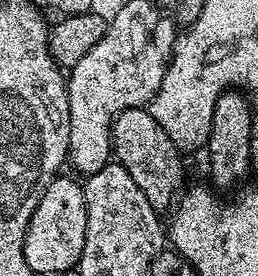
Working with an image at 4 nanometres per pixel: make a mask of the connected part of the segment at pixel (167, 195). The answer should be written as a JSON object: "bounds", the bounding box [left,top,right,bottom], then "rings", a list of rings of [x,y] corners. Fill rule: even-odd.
{"bounds":[112,106,185,212],"rings":[[[139,106],[124,110],[112,121],[112,152],[115,161],[126,168],[126,172],[130,172],[134,184],[142,188],[146,200],[150,200],[157,212],[167,211],[185,189],[184,162],[180,159],[183,158],[182,151],[174,144],[174,140],[170,140],[170,136],[166,136],[162,124],[154,120],[147,108]]]}

